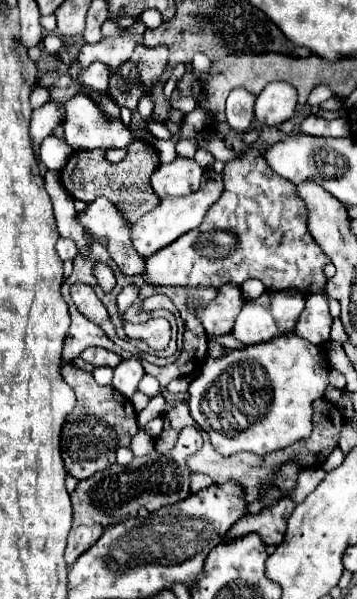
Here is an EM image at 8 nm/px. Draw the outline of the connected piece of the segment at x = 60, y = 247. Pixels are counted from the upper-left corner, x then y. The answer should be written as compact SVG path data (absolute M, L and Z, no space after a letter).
M59 239L59 241L57 241L57 253L59 253L59 257L61 257L63 261L75 259L75 255L77 255L77 245L75 245L75 241L71 241L71 239Z

